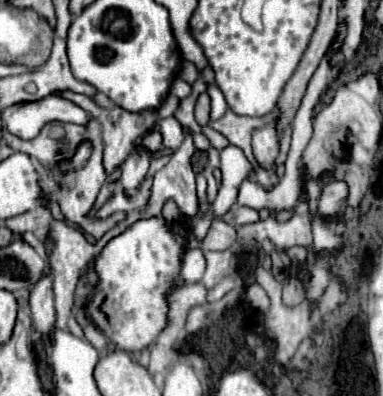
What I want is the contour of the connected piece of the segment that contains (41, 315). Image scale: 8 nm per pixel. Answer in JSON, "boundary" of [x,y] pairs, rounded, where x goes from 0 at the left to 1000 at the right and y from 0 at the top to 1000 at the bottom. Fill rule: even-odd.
{"boundary":[[[110,697],[78,732],[78,778],[84,778],[84,823],[104,843],[131,843],[141,833],[141,742],[136,742],[136,697]]]}

